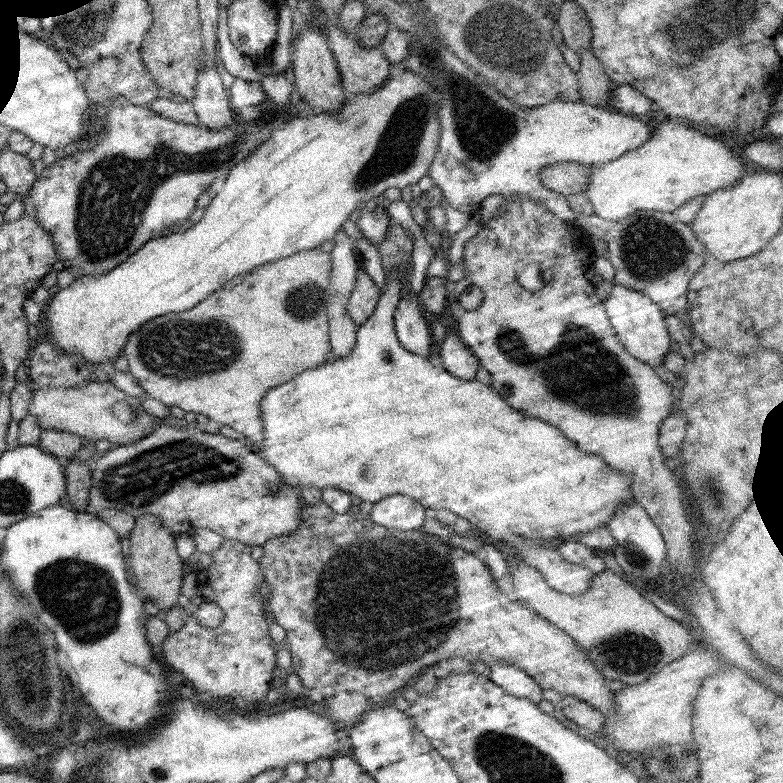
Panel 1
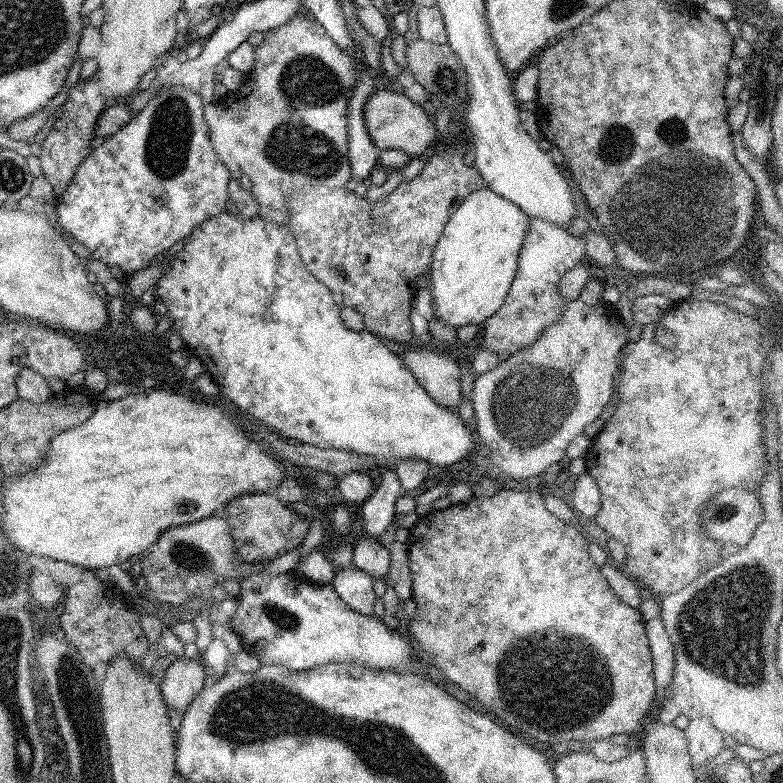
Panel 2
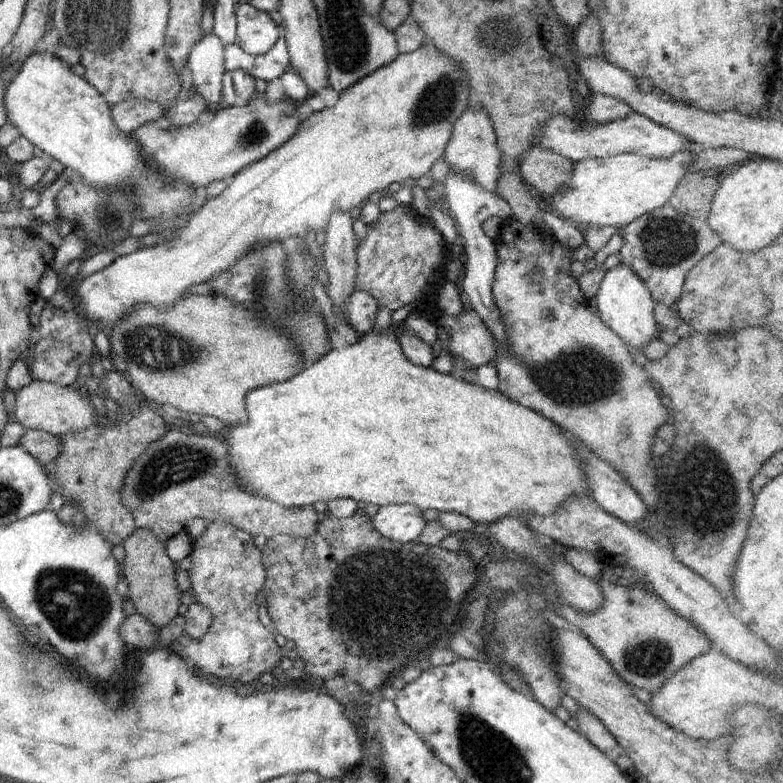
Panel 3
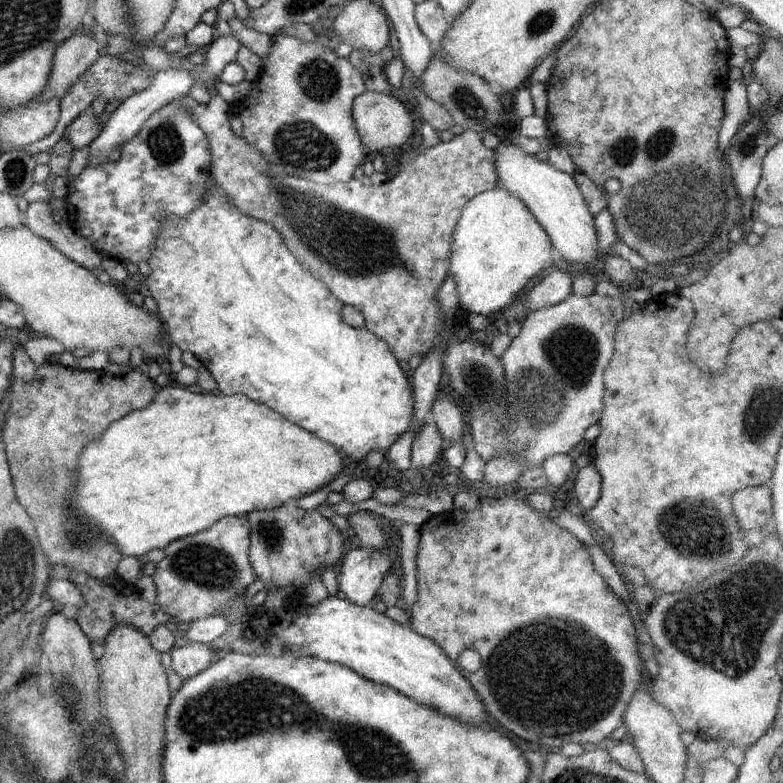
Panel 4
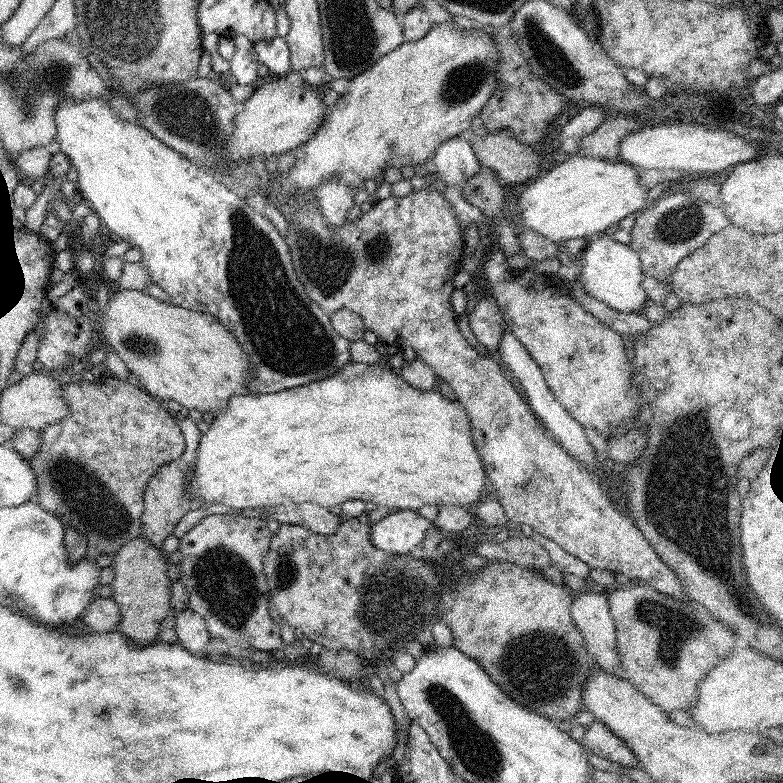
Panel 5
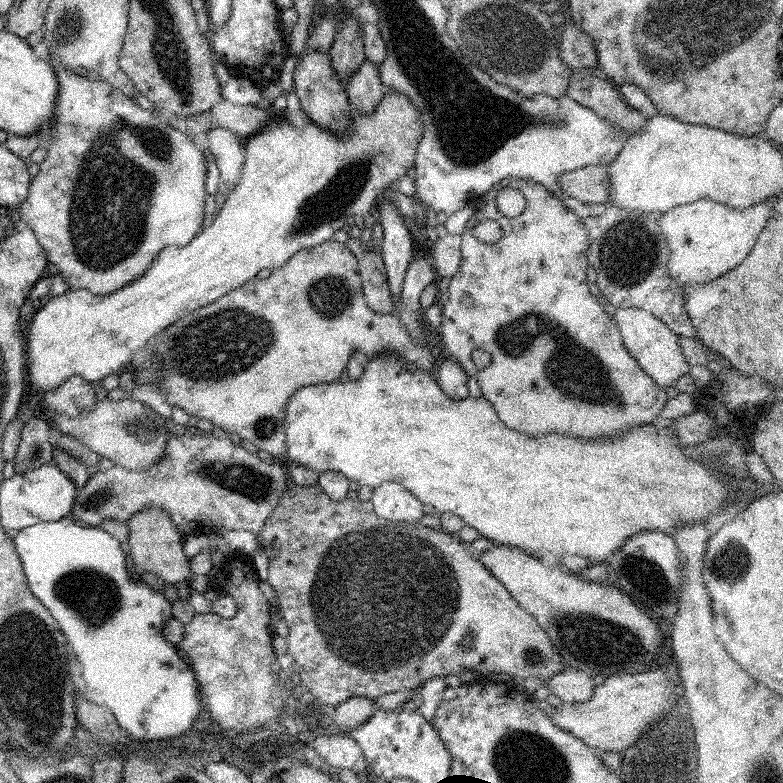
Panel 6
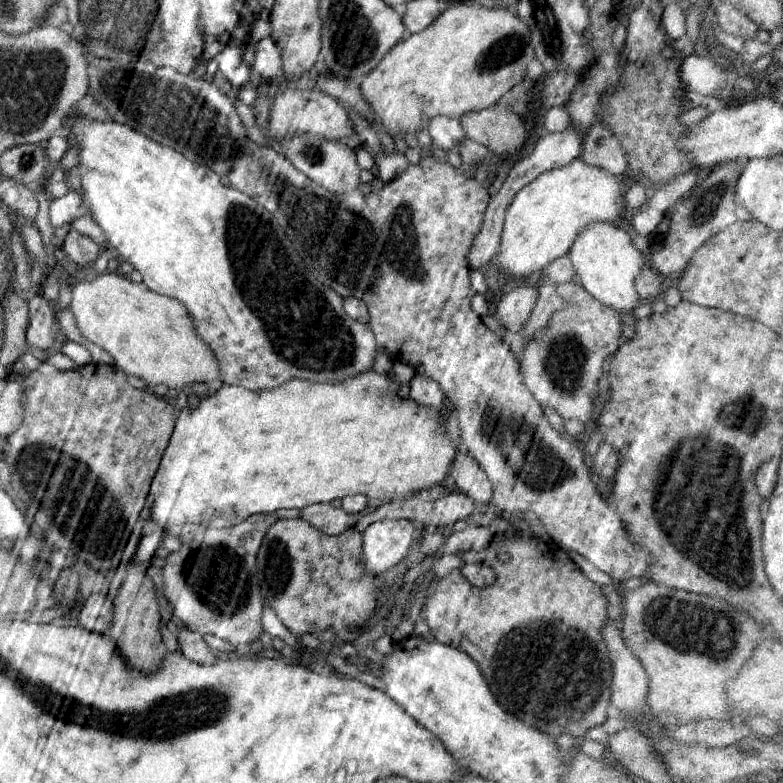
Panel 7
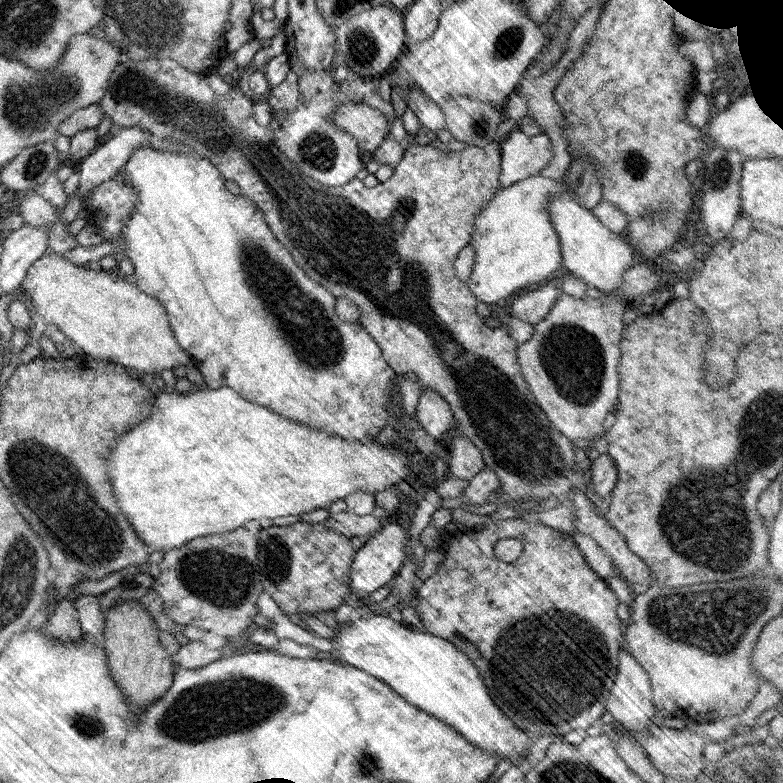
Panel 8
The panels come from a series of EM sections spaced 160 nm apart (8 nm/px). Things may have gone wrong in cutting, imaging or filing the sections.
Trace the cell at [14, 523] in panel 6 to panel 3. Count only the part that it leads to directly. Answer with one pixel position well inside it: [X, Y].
[7, 485]

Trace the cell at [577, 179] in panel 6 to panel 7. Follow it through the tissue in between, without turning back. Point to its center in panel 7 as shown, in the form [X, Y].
[500, 131]

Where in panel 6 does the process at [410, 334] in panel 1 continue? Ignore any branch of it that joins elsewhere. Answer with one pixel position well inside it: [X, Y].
[420, 272]

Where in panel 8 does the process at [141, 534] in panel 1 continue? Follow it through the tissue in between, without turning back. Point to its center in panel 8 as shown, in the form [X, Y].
[141, 665]

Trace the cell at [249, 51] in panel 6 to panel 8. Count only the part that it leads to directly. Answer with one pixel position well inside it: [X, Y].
[242, 33]

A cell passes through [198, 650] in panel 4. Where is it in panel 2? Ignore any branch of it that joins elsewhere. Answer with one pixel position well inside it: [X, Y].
[185, 679]

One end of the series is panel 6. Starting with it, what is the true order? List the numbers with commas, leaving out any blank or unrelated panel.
6, 1, 3, 5, 7, 8, 4, 2

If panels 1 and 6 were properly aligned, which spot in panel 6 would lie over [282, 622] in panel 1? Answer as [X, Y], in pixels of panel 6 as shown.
[286, 617]

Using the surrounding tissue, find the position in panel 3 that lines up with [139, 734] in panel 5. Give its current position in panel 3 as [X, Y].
[149, 743]

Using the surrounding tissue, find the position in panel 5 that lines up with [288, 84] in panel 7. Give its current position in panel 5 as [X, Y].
[293, 79]

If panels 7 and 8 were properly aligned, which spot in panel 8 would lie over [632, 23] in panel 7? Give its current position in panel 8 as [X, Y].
[610, 28]

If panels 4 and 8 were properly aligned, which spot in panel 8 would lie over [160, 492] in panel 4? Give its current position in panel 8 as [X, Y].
[159, 496]

